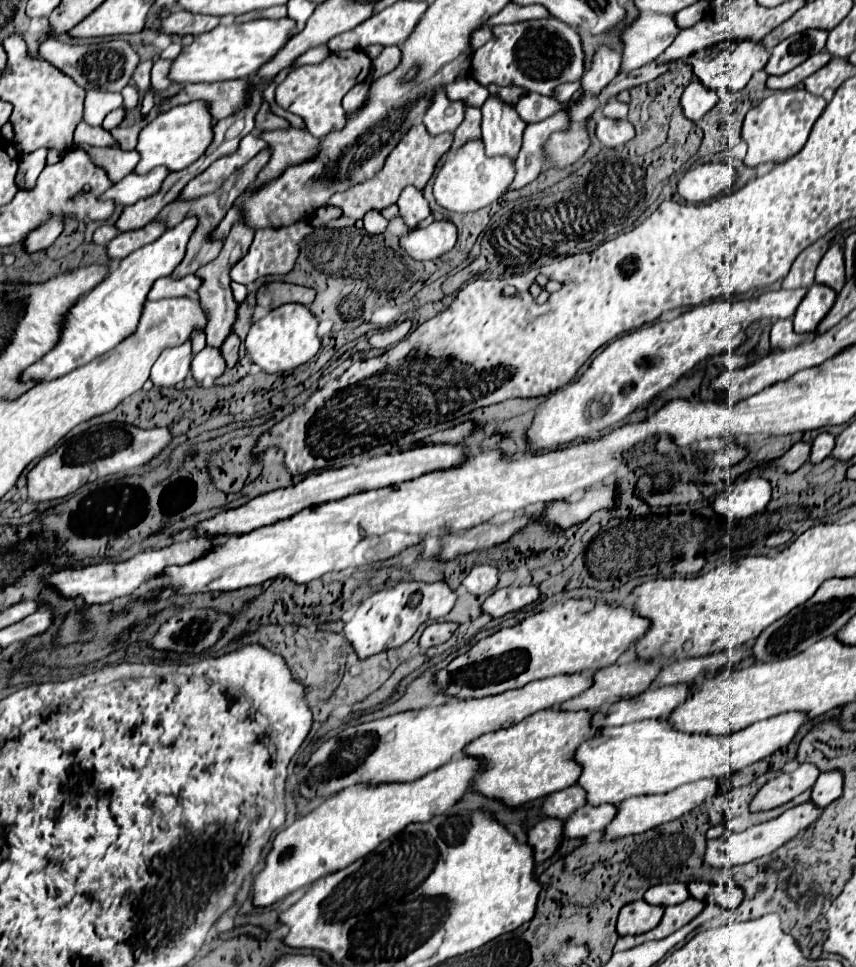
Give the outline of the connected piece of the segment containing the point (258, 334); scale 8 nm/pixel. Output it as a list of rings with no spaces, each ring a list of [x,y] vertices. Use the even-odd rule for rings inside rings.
[[[285,304],[277,308],[277,312],[269,312],[265,318],[257,320],[247,338],[245,338],[245,348],[253,360],[263,372],[267,374],[277,374],[285,370],[293,370],[305,362],[309,362],[321,342],[317,338],[317,320],[311,316],[309,308],[303,308],[301,304]]]

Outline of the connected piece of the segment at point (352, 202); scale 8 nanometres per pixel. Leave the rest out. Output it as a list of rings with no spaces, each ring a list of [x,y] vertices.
[[[417,122],[415,126],[409,128],[409,132],[399,140],[399,144],[393,148],[393,152],[387,156],[383,168],[379,174],[375,174],[371,180],[363,180],[361,184],[355,184],[351,188],[347,188],[347,192],[343,194],[335,194],[331,196],[331,200],[327,200],[327,204],[323,206],[335,206],[341,208],[341,218],[327,222],[321,228],[333,228],[333,230],[341,230],[341,228],[349,228],[353,226],[357,220],[363,220],[363,216],[369,210],[377,210],[381,212],[383,208],[391,206],[397,202],[401,190],[405,186],[415,186],[417,190],[423,190],[437,166],[437,162],[441,160],[441,156],[451,148],[453,142],[453,134],[439,134],[439,136],[429,136],[427,130],[423,128],[421,122]]]

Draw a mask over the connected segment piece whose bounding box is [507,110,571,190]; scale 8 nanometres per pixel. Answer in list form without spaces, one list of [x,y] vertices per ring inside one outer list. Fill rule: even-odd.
[[[565,110],[557,112],[555,116],[551,116],[547,120],[527,124],[525,134],[523,134],[523,148],[515,160],[515,180],[511,182],[511,186],[507,190],[519,190],[541,174],[541,170],[545,166],[543,164],[543,140],[547,140],[547,136],[551,136],[551,132],[567,128],[567,124],[571,124],[571,122],[565,114]]]

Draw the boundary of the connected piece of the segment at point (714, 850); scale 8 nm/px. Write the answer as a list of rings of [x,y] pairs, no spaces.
[[[805,802],[801,806],[795,806],[791,810],[787,810],[785,814],[781,814],[779,818],[775,820],[769,820],[765,824],[757,824],[749,830],[743,830],[739,834],[721,834],[719,838],[715,840],[707,840],[707,848],[701,856],[703,864],[711,866],[711,868],[733,868],[733,866],[741,866],[741,864],[747,864],[755,858],[761,858],[761,856],[767,856],[771,854],[773,850],[777,850],[779,846],[783,846],[787,840],[791,840],[793,836],[797,836],[801,830],[805,830],[807,826],[811,826],[819,816],[821,816],[821,808],[815,810],[813,804]]]

